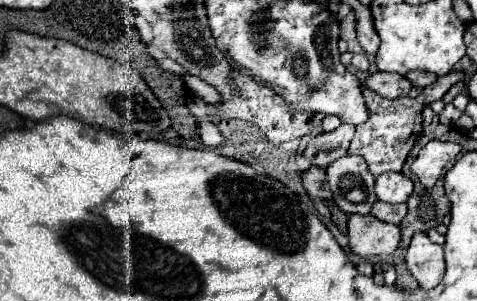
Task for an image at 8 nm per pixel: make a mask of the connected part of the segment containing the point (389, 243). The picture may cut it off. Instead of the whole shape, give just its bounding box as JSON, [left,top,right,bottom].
[348,215,402,259]

